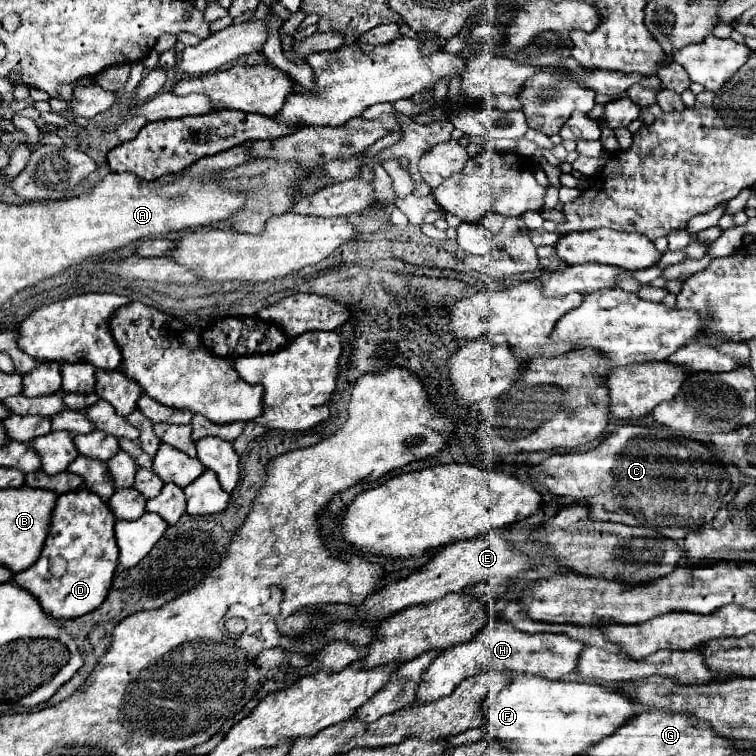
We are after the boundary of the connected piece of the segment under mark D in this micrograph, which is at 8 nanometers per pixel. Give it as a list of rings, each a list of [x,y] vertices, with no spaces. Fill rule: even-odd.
[[[88,489],[58,495],[40,557],[26,571],[14,575],[14,583],[30,591],[30,595],[34,595],[40,603],[42,611],[46,611],[50,617],[74,619],[94,611],[106,599],[112,585],[114,569],[118,565],[118,545],[114,537],[116,517],[110,513],[112,511],[108,509],[108,505]],[[52,557],[66,559],[66,575],[54,577],[50,573],[48,563]]]

